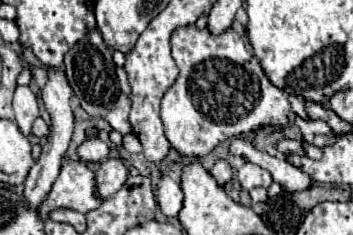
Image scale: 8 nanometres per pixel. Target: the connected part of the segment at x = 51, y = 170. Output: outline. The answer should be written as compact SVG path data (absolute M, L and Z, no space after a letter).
M45 66L45 70L47 70L47 76L49 76L49 82L41 90L41 96L43 96L45 108L51 116L51 130L49 130L49 136L47 136L47 142L43 146L43 152L41 152L39 160L35 162L35 166L31 168L31 172L25 180L25 190L23 190L25 204L29 204L29 208L33 208L33 210L37 210L37 206L45 200L45 196L49 194L49 188L53 186L55 178L59 176L63 156L65 156L65 152L69 148L69 142L71 142L71 136L73 136L73 110L71 110L71 104L69 104L73 92L69 88L67 76L61 68L55 68L55 66Z

